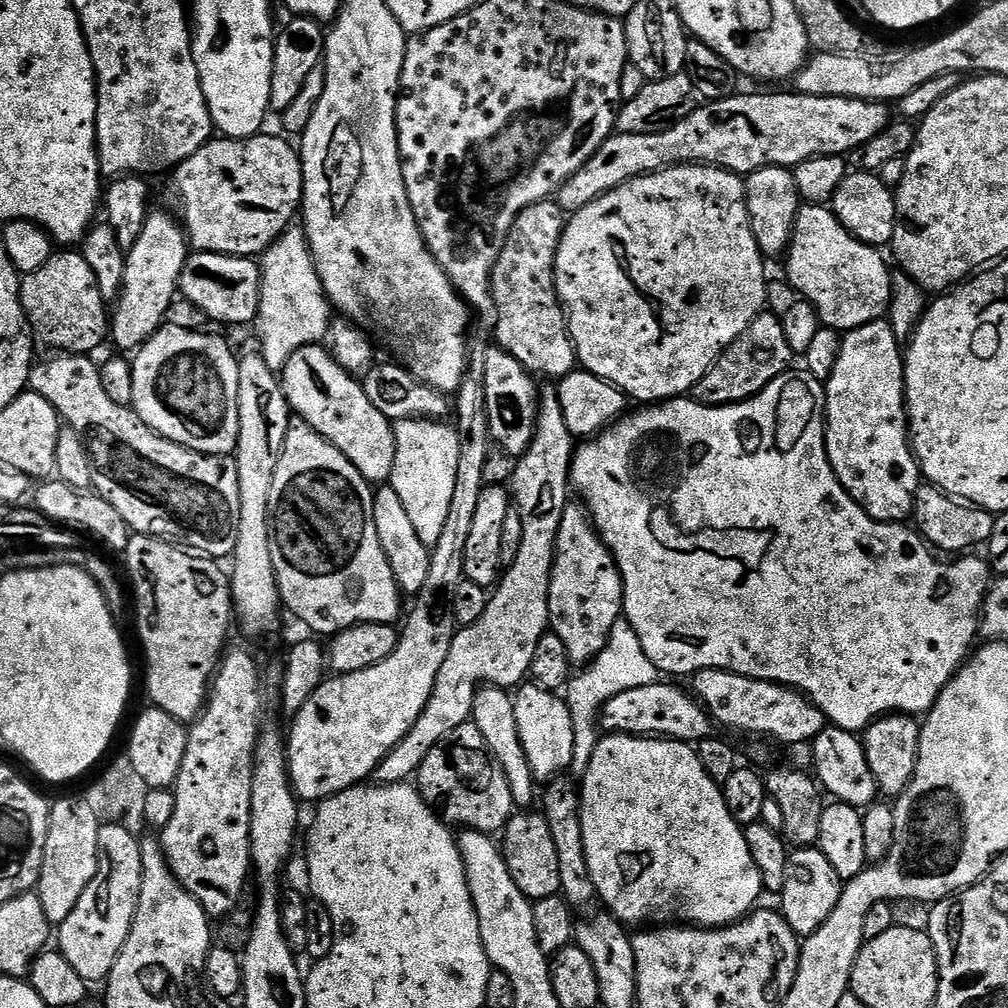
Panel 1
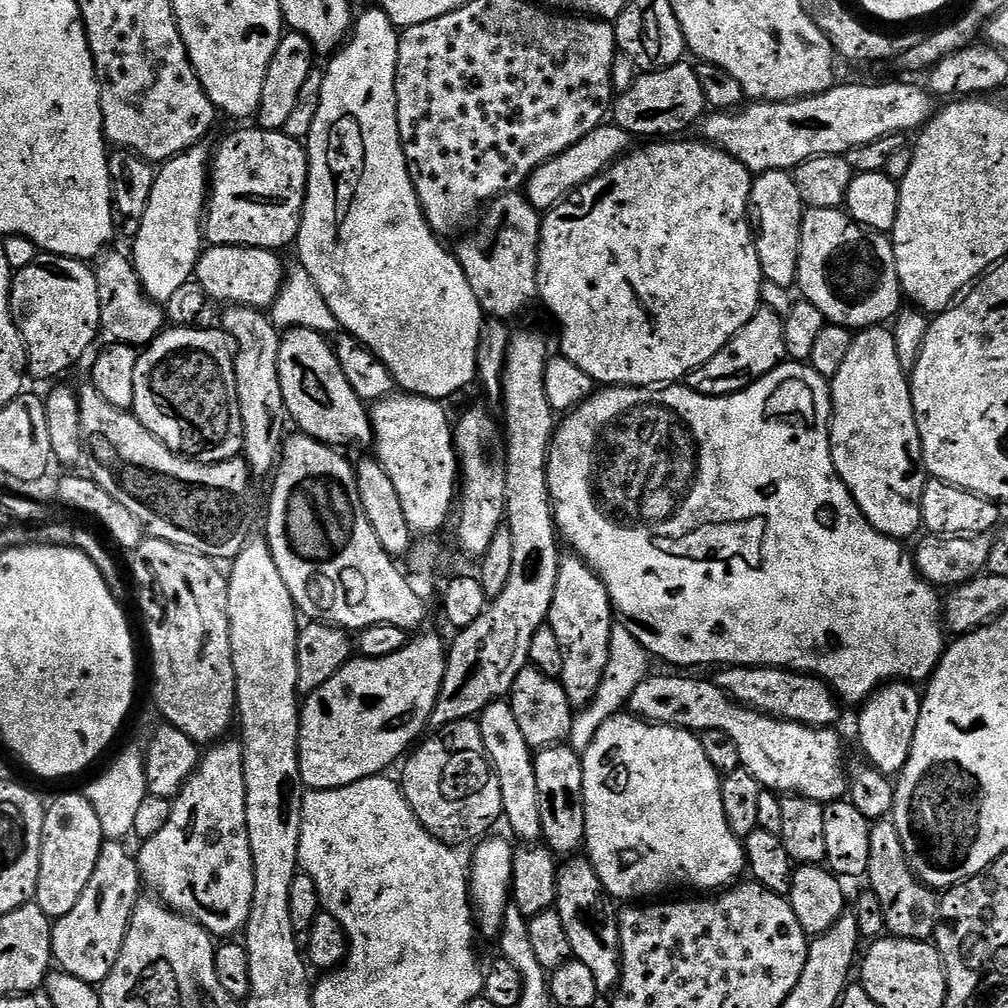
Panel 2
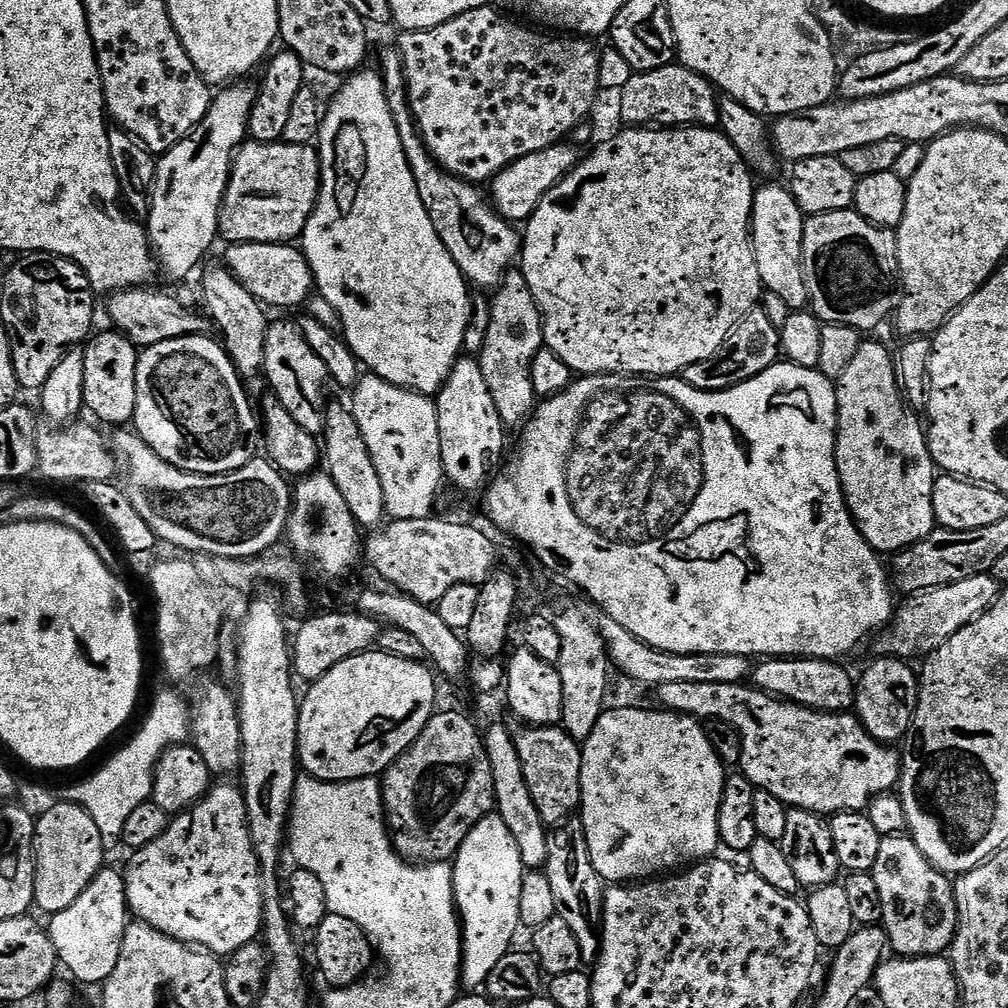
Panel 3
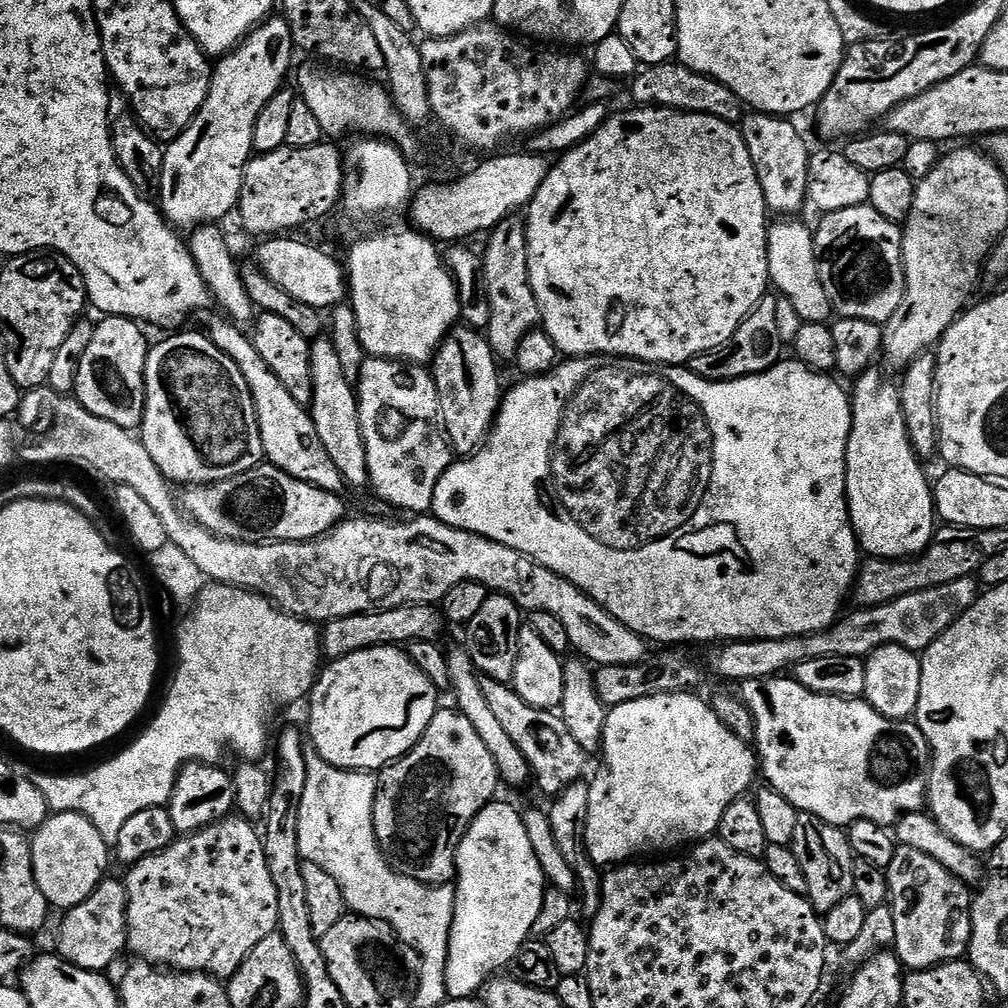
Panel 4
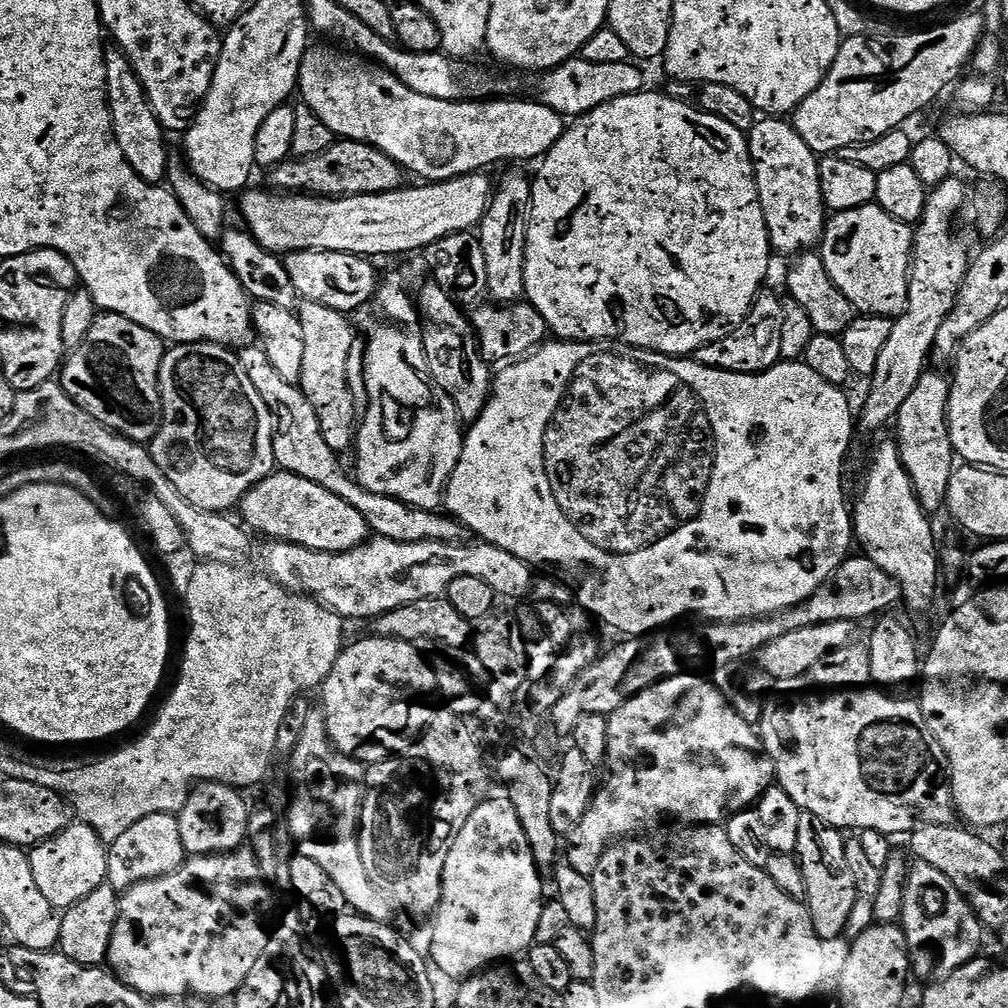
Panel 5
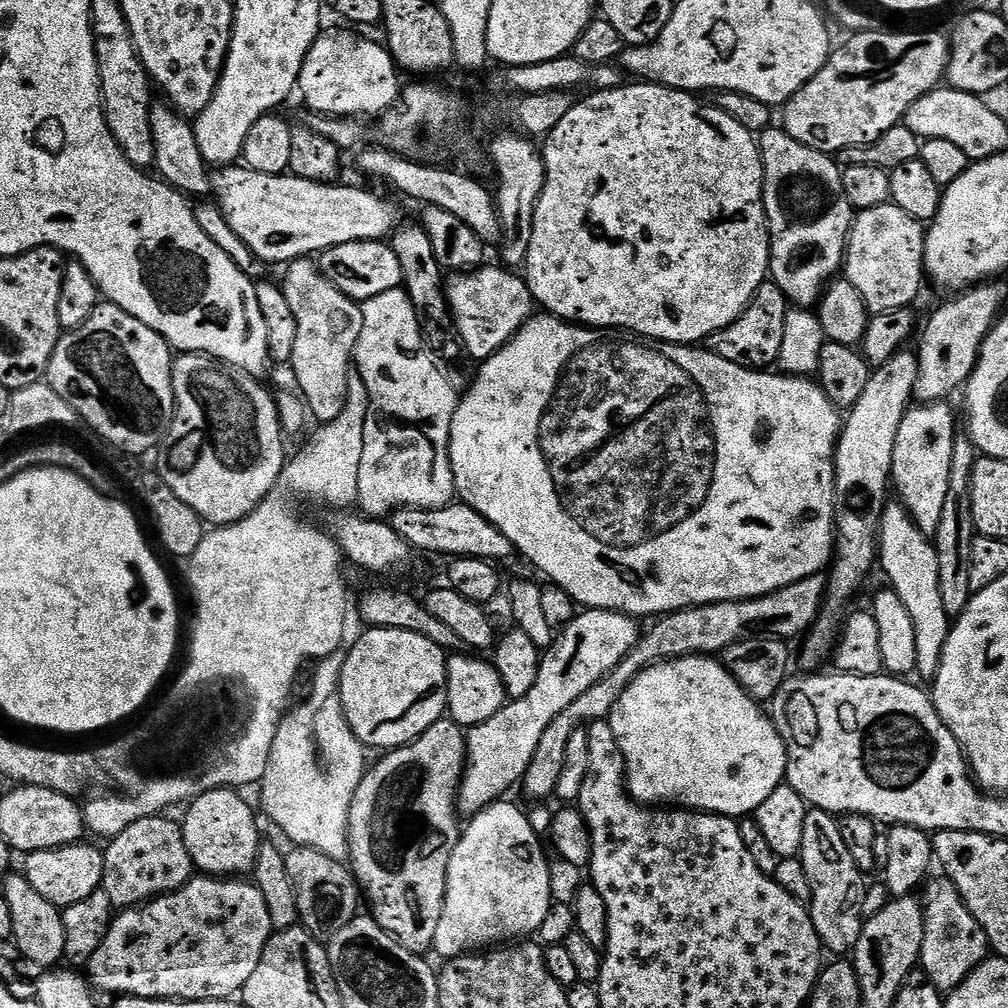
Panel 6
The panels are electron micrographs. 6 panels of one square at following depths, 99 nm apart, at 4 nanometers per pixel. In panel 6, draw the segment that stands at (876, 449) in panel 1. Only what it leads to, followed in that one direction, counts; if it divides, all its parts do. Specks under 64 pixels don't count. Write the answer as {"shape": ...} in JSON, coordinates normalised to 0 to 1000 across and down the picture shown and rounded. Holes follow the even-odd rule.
{"shape":[[[881,498],[873,509],[871,517],[871,563],[877,566],[882,575],[884,586],[895,593],[904,616],[907,617],[907,638],[911,653],[908,670],[918,677],[929,674],[929,666],[938,641],[938,633],[945,616],[935,601],[935,581],[931,573],[931,550],[929,541],[922,533],[911,526],[897,501],[892,498]]]}

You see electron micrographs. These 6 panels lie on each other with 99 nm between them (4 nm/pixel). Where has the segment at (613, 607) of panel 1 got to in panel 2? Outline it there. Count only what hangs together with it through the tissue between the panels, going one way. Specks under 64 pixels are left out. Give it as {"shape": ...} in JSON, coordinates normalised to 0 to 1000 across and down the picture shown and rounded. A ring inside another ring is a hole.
{"shape":[[[563,550],[556,557],[554,577],[550,585],[550,597],[546,601],[544,620],[554,629],[554,638],[558,640],[558,657],[560,664],[555,676],[562,685],[562,692],[567,697],[568,703],[583,701],[583,697],[593,688],[593,681],[597,681],[597,673],[601,665],[601,657],[605,657],[605,637],[607,636],[607,620],[609,604],[607,594],[601,581],[594,571],[570,550]]]}

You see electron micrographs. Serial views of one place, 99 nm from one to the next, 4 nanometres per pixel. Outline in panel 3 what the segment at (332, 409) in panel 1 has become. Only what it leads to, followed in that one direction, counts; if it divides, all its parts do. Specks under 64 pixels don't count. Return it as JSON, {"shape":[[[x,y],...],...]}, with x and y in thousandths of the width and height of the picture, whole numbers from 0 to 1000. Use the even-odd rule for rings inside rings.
{"shape":[[[274,316],[267,322],[262,348],[262,373],[265,374],[275,398],[288,408],[289,414],[310,432],[322,428],[324,422],[323,385],[327,382],[325,364],[312,349],[291,318]]]}

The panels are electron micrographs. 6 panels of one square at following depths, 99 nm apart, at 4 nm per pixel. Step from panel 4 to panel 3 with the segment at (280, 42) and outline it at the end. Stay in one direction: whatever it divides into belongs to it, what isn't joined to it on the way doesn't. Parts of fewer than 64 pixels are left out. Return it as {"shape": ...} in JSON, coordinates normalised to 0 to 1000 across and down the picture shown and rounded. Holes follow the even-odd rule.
{"shape":[[[231,81],[219,86],[210,96],[210,104],[200,121],[181,141],[158,156],[155,164],[155,183],[151,187],[151,206],[145,215],[149,241],[157,255],[157,262],[175,278],[183,278],[194,265],[203,261],[202,253],[210,246],[214,230],[220,226],[222,193],[226,190],[226,179],[230,175],[230,160],[246,135],[248,113],[252,109],[255,88],[246,81]]]}

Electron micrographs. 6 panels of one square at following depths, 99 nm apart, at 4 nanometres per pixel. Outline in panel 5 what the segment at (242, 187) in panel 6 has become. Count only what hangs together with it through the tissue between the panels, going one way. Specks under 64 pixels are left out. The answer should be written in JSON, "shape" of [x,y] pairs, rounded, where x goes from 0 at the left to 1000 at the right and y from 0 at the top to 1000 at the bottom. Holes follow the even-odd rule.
{"shape":[[[467,171],[464,175],[453,175],[450,179],[435,179],[432,181],[421,181],[416,184],[418,187],[408,187],[402,185],[391,188],[390,190],[380,190],[379,192],[363,192],[362,194],[311,194],[309,192],[283,192],[278,188],[269,188],[270,190],[261,190],[260,188],[251,186],[249,188],[243,189],[237,195],[238,210],[242,213],[245,229],[249,230],[250,235],[264,247],[265,250],[273,250],[275,252],[285,252],[287,250],[303,250],[304,248],[312,248],[316,246],[319,250],[346,250],[352,254],[364,254],[366,256],[374,256],[373,254],[397,254],[400,250],[413,250],[425,246],[431,240],[435,240],[435,236],[442,236],[443,234],[453,234],[456,230],[467,231],[469,228],[475,227],[478,216],[484,207],[484,201],[488,199],[490,189],[490,179],[484,176],[480,171]]]}

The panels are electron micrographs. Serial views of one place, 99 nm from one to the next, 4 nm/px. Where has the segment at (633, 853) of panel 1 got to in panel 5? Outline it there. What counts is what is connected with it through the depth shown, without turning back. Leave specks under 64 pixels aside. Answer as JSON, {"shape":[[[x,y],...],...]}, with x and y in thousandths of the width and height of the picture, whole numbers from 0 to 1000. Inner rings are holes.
{"shape":[[[680,669],[661,673],[641,685],[637,685],[629,692],[625,692],[611,706],[603,711],[603,748],[601,751],[601,763],[603,762],[603,771],[598,771],[597,777],[591,783],[591,791],[587,794],[585,804],[581,804],[581,812],[569,819],[565,827],[567,833],[566,857],[574,865],[586,867],[597,851],[599,844],[610,834],[620,831],[630,830],[639,821],[639,817],[651,817],[654,813],[676,813],[674,816],[679,819],[689,819],[692,817],[714,817],[723,807],[742,804],[753,795],[754,789],[768,778],[768,763],[765,754],[756,745],[756,735],[752,729],[751,723],[742,718],[731,708],[723,698],[722,693],[718,691],[717,686],[713,682],[709,683],[705,679],[705,674],[699,673],[694,669]]]}

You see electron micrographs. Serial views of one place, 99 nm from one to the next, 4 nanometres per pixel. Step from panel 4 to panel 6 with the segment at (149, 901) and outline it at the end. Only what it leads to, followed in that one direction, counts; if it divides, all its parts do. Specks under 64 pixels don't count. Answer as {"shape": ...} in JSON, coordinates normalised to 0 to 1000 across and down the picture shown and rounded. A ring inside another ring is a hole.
{"shape":[[[194,867],[176,885],[165,885],[145,897],[120,904],[107,921],[101,938],[87,951],[85,968],[90,979],[112,984],[115,990],[172,993],[225,992],[241,985],[248,966],[260,954],[266,932],[272,927],[260,883],[244,874]]]}

